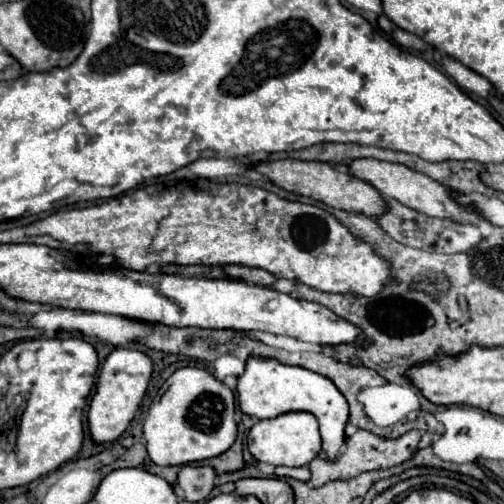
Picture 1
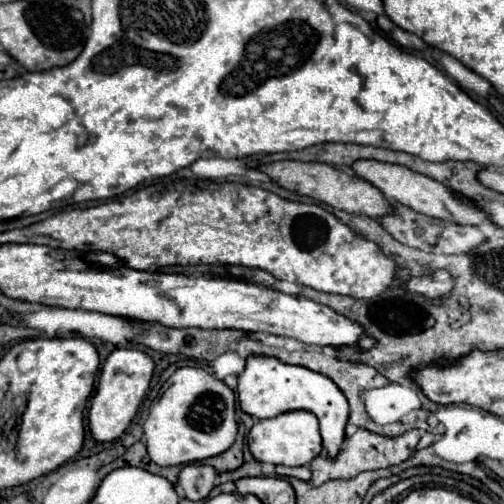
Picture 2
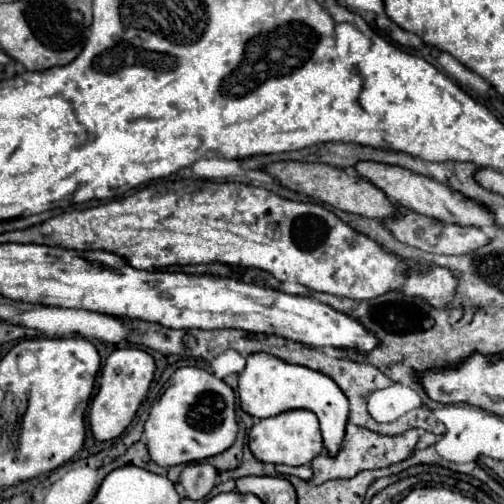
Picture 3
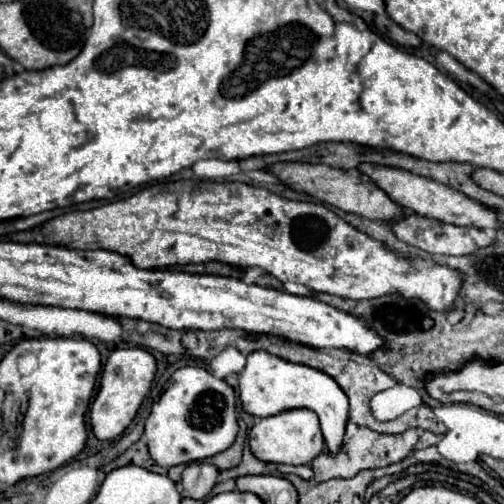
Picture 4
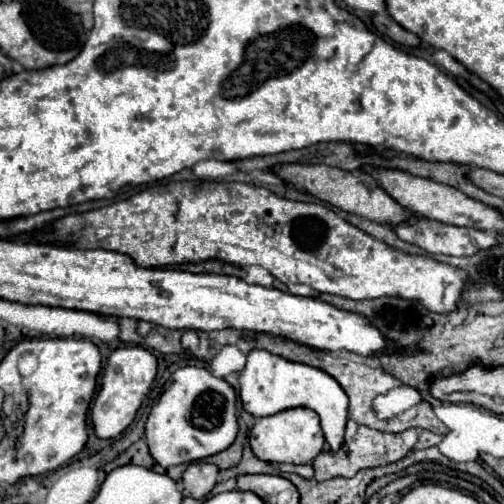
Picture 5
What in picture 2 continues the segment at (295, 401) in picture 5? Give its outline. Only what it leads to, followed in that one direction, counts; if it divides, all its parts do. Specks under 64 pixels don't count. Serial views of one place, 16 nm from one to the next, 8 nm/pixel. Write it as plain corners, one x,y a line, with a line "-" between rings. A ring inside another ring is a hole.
254,354
246,358
246,370
238,376
238,398
240,408
258,420
274,418
290,410
314,412
320,420
320,434
326,454
334,458
340,452
344,442
344,426
348,422
348,400
328,376
304,366
284,364
274,356

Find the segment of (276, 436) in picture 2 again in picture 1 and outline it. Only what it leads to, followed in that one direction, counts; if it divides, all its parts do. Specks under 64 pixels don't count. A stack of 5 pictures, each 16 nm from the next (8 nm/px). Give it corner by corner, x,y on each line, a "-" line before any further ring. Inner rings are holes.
286,412
270,420
258,420
248,432
248,450
258,462
268,462
274,466
306,466
322,450
322,440
318,432
318,420
310,412

